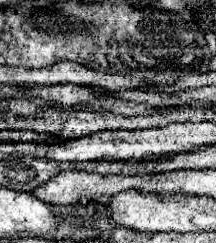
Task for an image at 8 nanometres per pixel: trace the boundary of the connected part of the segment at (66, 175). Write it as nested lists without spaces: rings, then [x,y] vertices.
[[[64,170],[30,192],[40,200],[46,200],[50,208],[60,208],[76,202],[90,202],[94,196],[112,196],[126,188],[132,188],[132,176]]]

